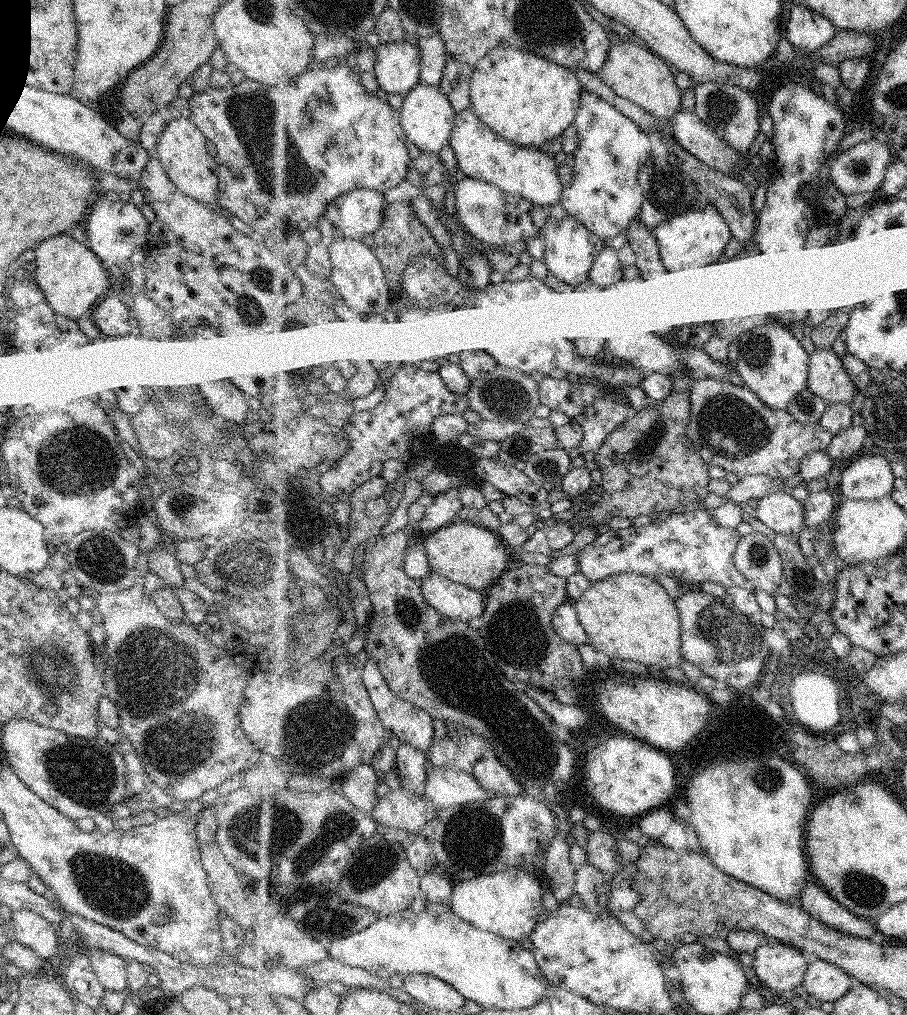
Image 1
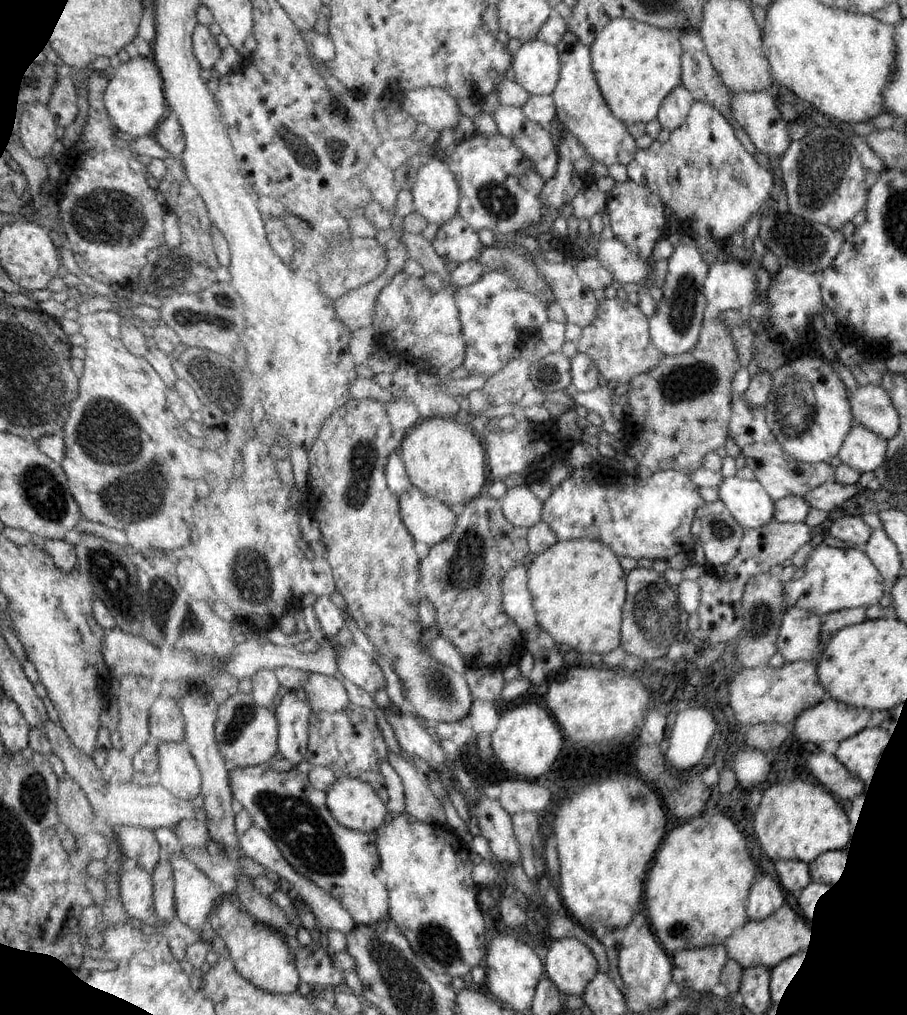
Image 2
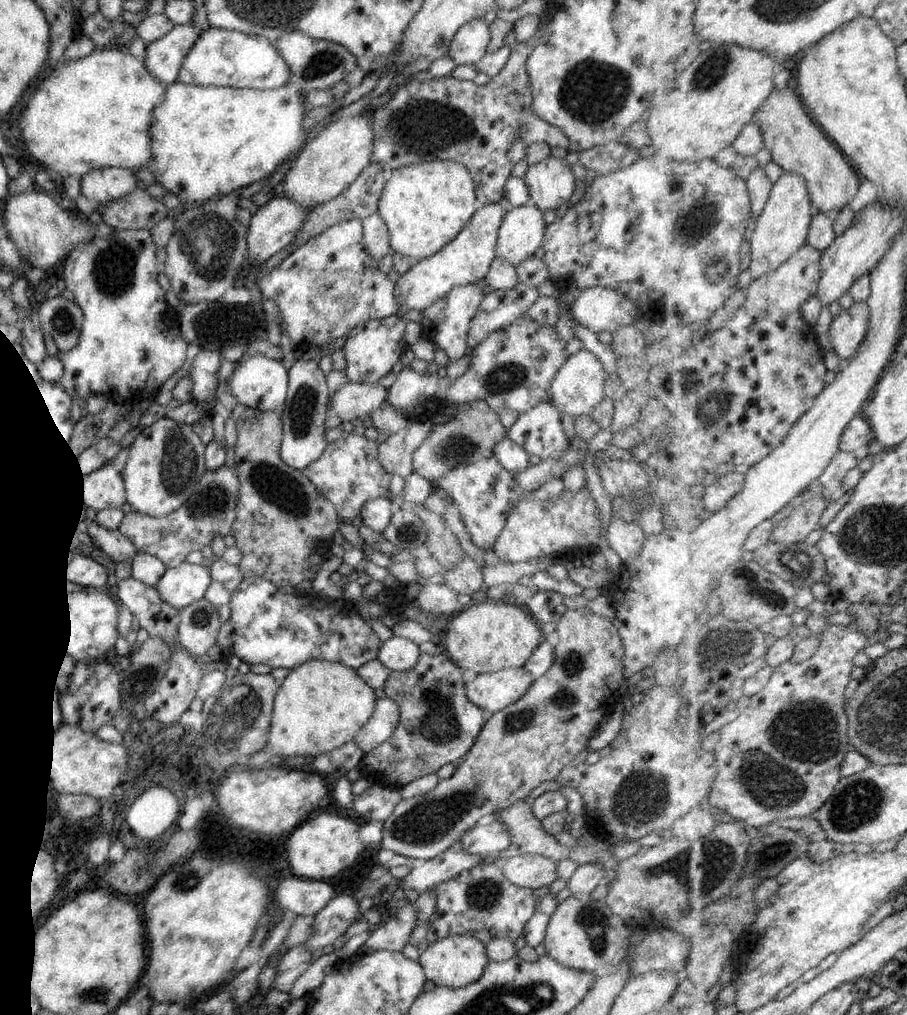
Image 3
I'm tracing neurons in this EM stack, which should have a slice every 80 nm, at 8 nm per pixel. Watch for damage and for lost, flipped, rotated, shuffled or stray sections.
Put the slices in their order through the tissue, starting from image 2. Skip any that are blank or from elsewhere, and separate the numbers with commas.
2, 3, 1

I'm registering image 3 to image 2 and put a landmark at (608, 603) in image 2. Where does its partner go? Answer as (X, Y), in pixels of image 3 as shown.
(286, 713)

